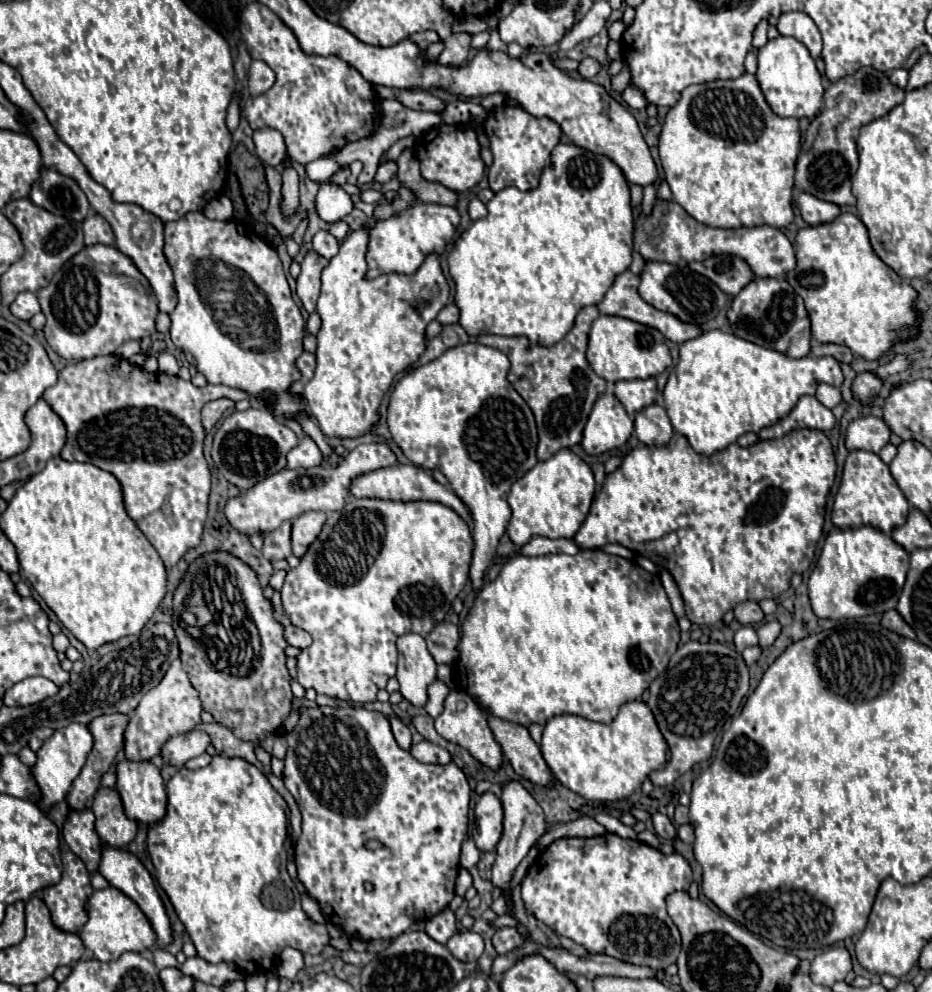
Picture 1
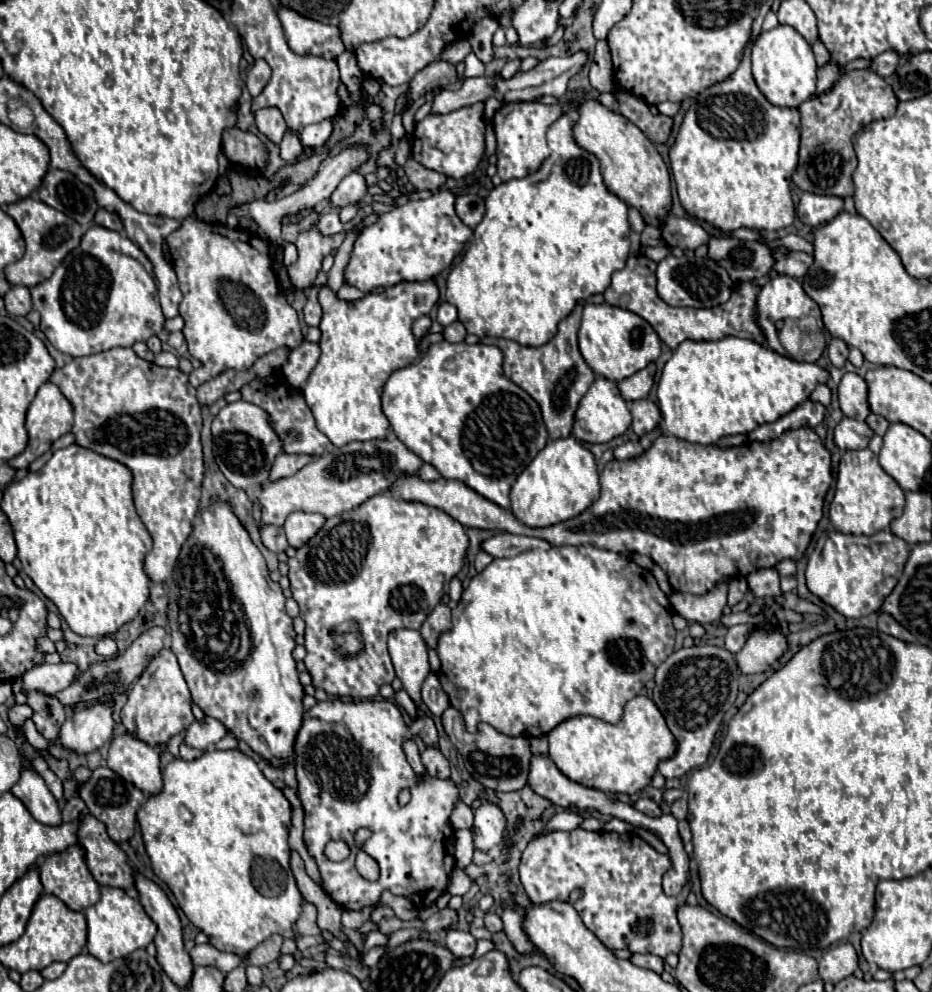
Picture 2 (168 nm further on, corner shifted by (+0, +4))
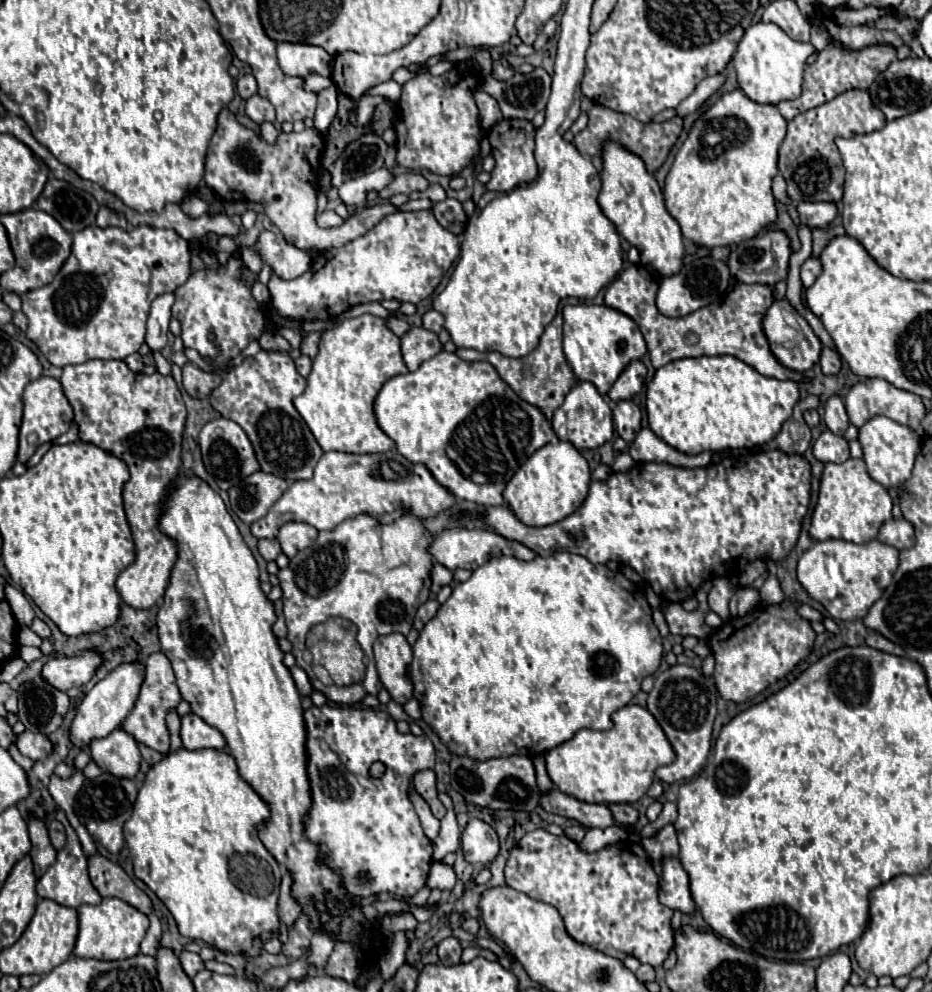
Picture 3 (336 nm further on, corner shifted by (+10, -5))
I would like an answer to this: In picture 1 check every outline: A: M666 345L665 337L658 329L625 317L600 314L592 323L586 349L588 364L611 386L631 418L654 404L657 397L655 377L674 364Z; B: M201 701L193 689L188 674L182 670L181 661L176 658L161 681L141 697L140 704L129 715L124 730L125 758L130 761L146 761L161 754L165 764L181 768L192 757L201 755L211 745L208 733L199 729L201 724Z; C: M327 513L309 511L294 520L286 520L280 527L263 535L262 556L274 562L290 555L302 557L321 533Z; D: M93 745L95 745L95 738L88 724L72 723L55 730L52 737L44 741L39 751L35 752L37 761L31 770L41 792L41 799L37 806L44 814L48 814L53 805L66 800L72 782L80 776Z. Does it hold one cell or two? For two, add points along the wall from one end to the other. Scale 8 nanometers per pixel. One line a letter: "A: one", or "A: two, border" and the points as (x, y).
A: two, border (654, 378), (649, 376), (647, 378), (618, 380), (611, 386)
B: two, border (197, 727), (185, 733), (174, 735), (161, 748), (161, 753)
C: two, border (291, 520), (290, 550), (293, 553)
D: one

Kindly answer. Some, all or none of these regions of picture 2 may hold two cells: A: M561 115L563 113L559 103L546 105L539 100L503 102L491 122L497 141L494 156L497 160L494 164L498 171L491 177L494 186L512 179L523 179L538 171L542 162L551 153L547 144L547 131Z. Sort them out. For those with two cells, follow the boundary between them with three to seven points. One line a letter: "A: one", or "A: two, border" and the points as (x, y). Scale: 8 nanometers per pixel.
A: one

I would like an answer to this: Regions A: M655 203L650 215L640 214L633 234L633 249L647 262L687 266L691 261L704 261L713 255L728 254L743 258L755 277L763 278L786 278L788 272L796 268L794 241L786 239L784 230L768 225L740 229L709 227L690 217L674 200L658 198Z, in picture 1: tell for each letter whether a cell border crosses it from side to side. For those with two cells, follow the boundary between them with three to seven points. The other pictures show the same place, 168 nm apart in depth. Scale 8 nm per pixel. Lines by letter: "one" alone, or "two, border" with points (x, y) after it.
A: one

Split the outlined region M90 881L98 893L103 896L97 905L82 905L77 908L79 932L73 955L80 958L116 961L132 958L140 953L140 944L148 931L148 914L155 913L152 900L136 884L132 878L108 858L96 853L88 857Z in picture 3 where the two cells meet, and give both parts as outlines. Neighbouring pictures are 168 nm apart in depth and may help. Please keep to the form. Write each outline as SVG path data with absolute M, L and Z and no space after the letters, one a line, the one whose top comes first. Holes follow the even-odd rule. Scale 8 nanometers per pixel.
M96 853L95 856L88 857L88 869L92 885L103 897L120 898L143 914L155 913L152 900L145 892L136 887L132 878L119 863L114 863Z
M103 897L97 905L77 908L79 932L73 955L80 958L116 961L140 953L140 944L148 931L148 916L116 897Z

